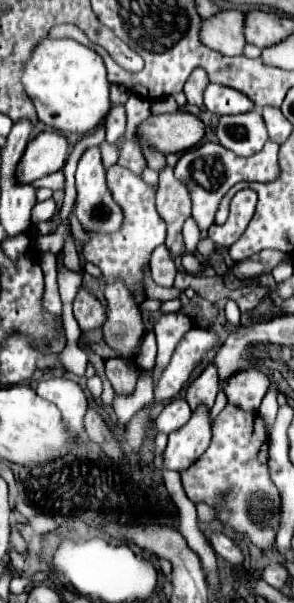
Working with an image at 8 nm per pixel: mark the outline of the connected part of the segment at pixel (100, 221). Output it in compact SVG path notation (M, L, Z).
M97 146L87 148L79 160L77 172L75 172L75 180L77 180L77 218L81 222L81 226L85 230L93 230L93 232L115 232L121 222L123 222L123 214L121 208L113 202L107 186L105 186L105 168L101 164L101 152Z

